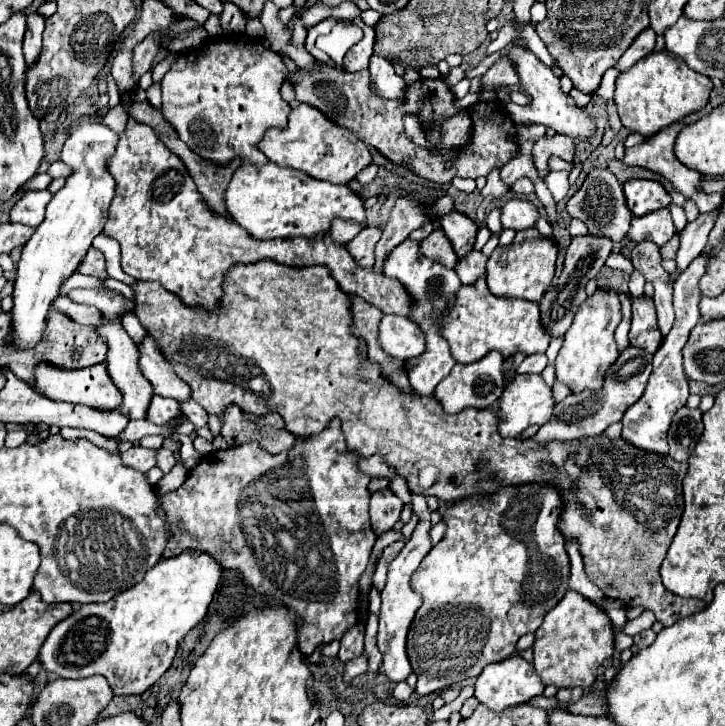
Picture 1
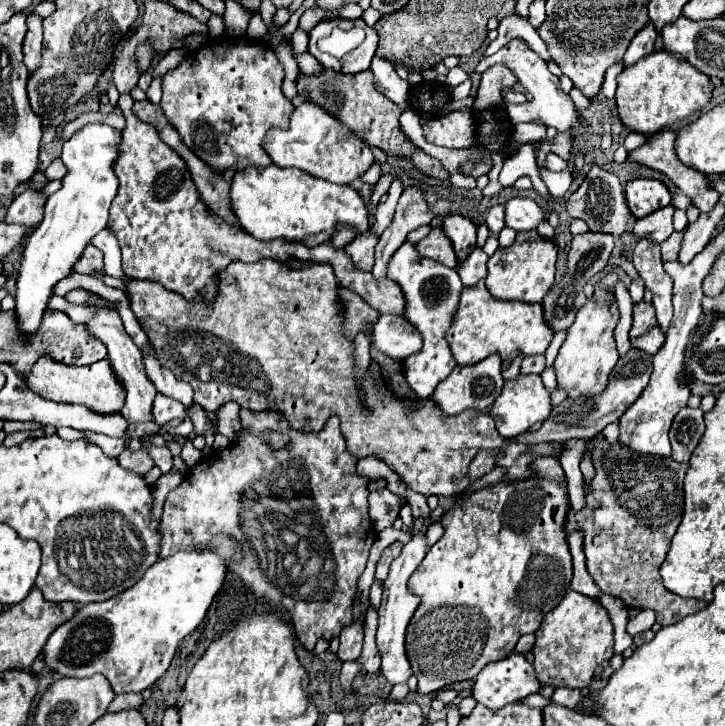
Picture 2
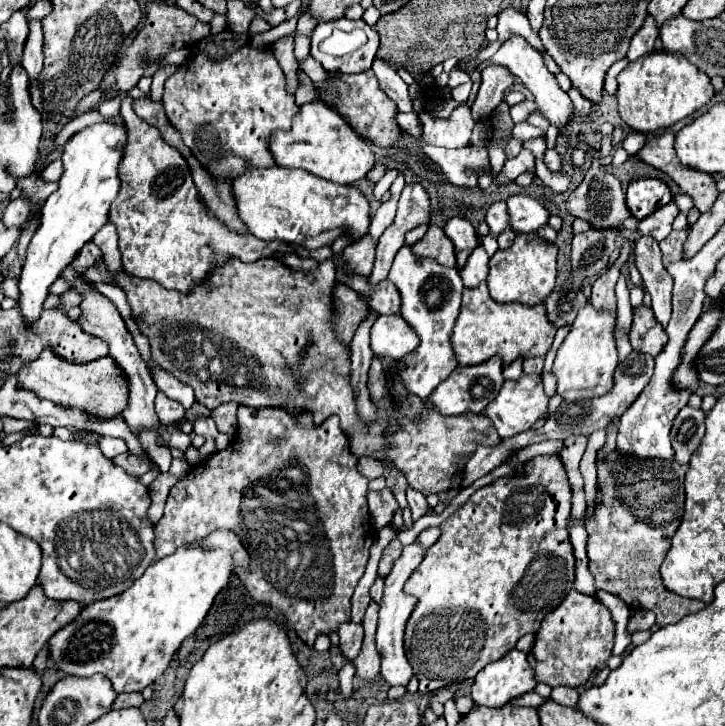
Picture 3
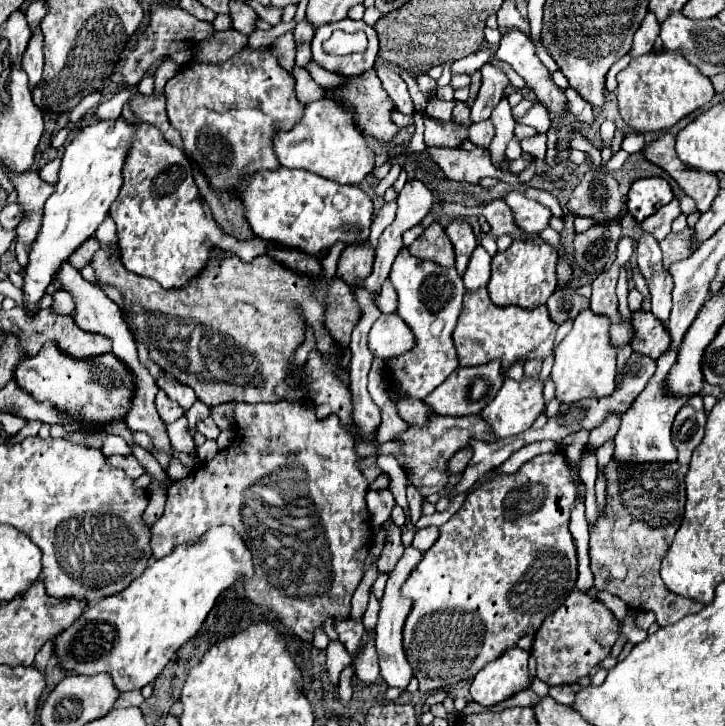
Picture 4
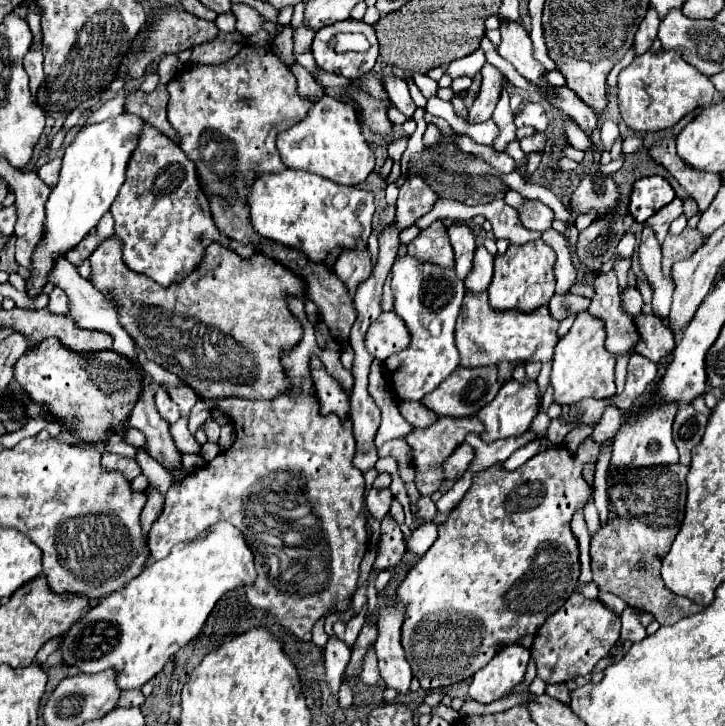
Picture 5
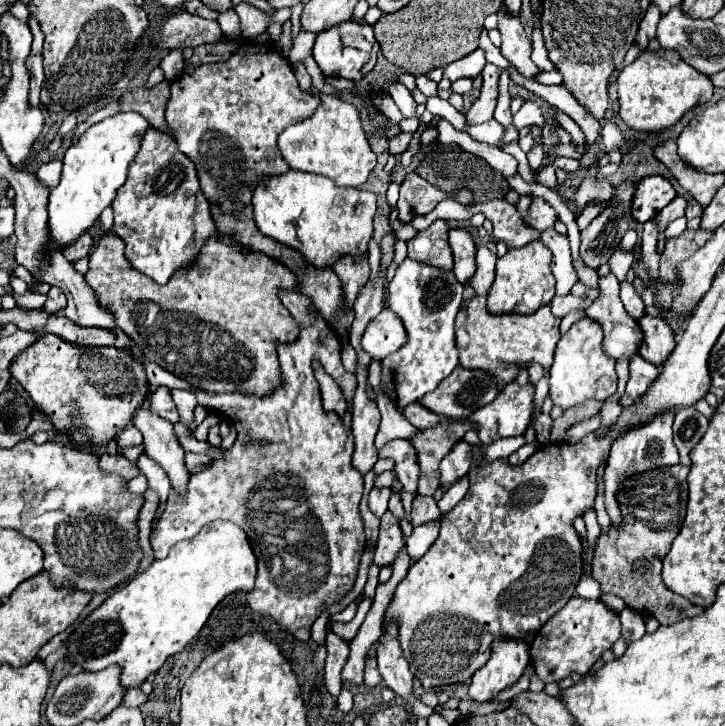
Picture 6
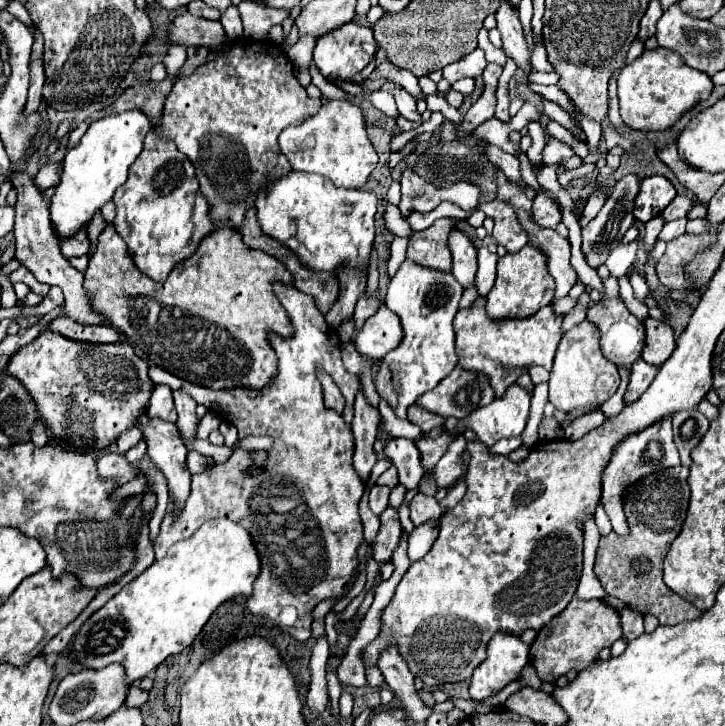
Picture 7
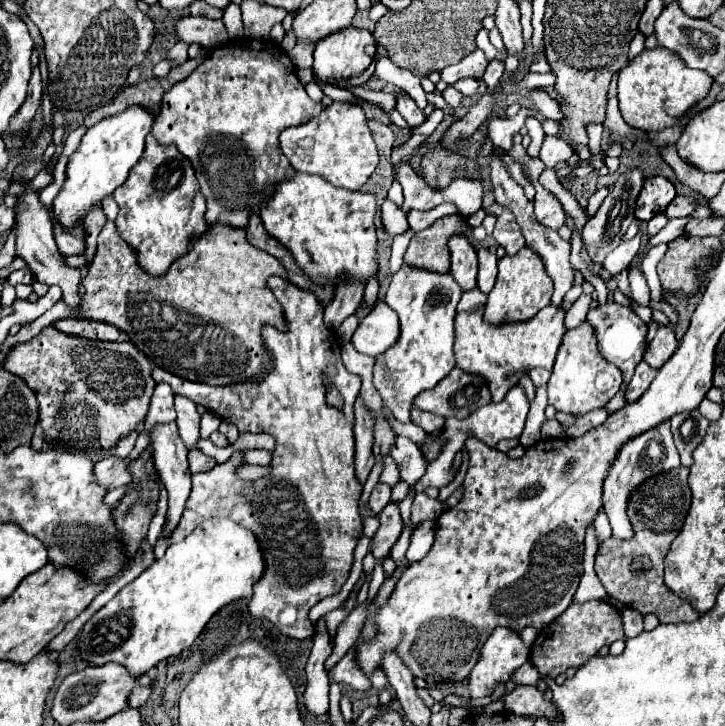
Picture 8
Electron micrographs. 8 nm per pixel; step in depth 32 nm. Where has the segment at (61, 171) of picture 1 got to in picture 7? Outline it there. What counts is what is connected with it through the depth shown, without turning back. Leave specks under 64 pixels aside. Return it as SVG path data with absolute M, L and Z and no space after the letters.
M60 162L44 164L44 166L38 170L36 178L34 178L36 184L40 184L40 186L44 186L44 188L52 188L52 186L56 186L58 180L60 180L60 168L62 168Z

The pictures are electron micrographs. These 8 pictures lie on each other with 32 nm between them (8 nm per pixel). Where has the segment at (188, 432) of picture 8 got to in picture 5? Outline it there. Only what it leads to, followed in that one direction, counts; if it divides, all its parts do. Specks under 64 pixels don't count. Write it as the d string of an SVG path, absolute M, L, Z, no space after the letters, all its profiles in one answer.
M164 386L164 388L166 388L166 392L168 392L168 396L180 406L182 416L188 418L190 408L192 408L192 406L196 404L196 400L198 400L196 392L194 392L190 386Z

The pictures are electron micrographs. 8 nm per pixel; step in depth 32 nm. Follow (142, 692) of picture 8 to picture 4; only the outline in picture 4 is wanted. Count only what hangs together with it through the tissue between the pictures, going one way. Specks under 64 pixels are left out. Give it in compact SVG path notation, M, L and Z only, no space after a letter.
M126 692L120 694L118 700L114 702L114 708L124 708L124 706L140 706L144 702L144 696L140 692Z

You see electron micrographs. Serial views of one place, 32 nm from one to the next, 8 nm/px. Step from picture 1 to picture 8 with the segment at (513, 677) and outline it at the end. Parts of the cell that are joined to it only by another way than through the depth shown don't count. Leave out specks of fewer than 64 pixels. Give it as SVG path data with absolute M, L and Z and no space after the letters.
M496 628L482 648L482 658L470 674L470 696L484 698L496 686L506 684L512 674L530 658L530 648L508 628Z

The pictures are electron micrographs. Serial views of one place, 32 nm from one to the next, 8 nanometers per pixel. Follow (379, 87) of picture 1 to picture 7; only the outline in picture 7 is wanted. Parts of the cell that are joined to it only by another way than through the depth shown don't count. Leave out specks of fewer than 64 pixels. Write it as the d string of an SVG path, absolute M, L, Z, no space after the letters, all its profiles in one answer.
M394 88L392 94L394 94L394 100L396 100L396 106L398 106L400 114L406 120L414 120L414 122L422 120L420 114L418 114L418 110L416 110L416 100L404 88Z

